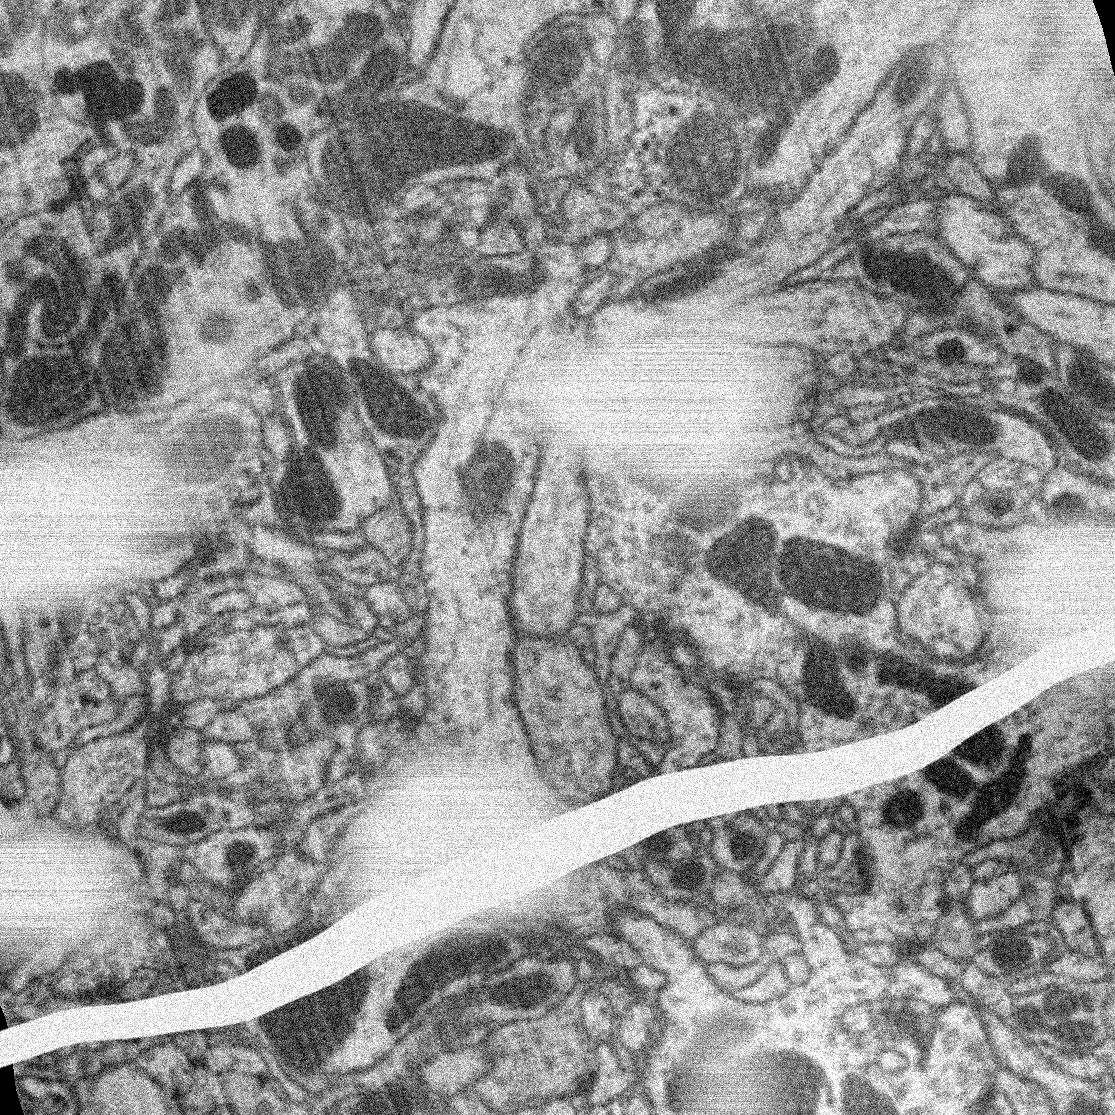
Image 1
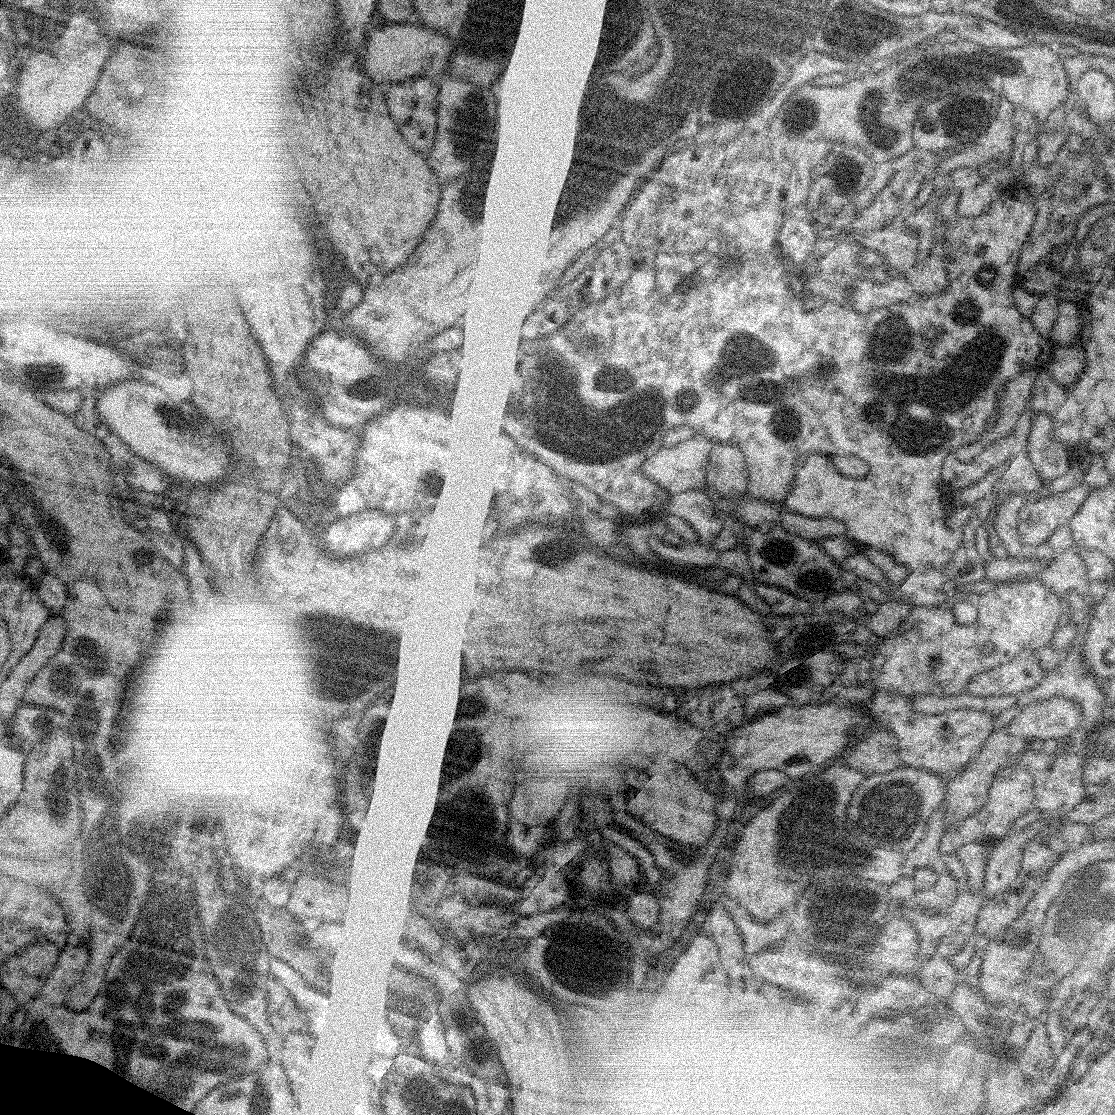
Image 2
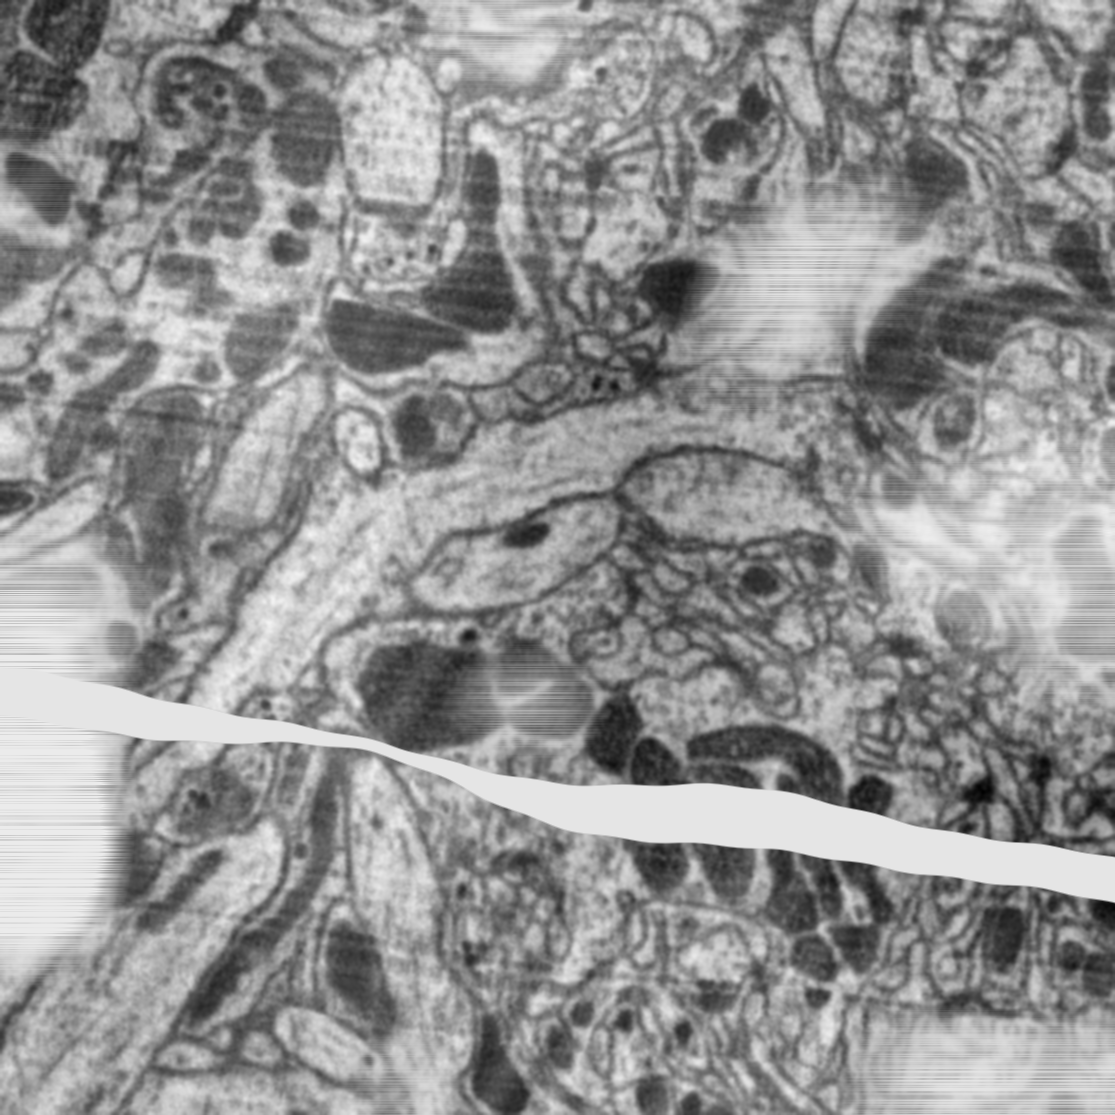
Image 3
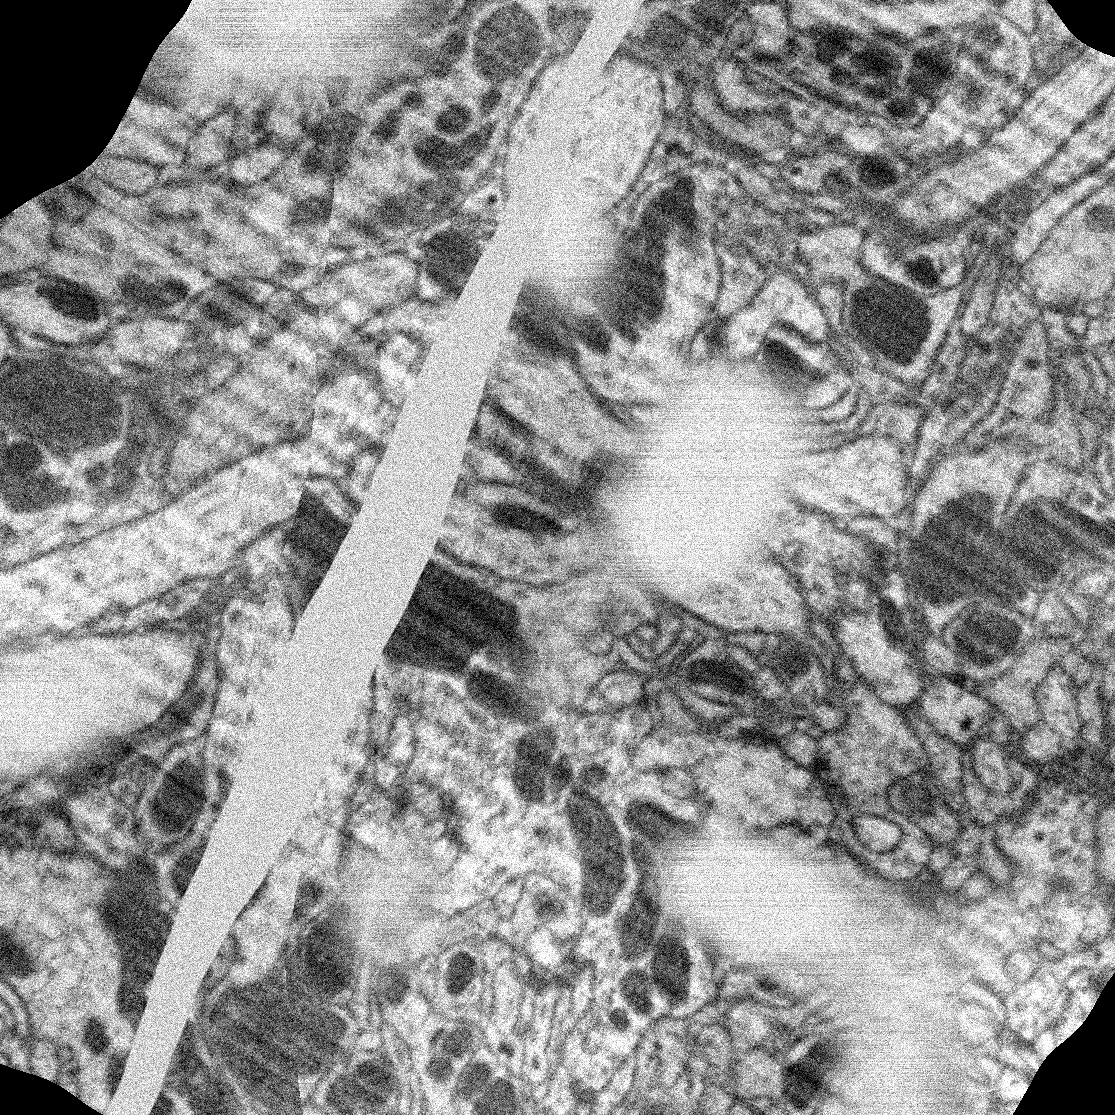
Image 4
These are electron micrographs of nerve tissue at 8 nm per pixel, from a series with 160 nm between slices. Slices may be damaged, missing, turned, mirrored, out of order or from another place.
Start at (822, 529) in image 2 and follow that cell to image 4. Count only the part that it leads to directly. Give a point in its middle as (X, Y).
(676, 717)

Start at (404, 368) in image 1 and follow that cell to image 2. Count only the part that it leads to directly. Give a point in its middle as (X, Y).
(369, 529)

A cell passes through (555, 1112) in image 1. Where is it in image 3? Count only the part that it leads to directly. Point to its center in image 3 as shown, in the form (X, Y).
(1070, 367)

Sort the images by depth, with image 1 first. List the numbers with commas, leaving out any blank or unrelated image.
1, 3, 4, 2

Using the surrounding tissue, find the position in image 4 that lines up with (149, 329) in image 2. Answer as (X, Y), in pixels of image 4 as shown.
(128, 421)

